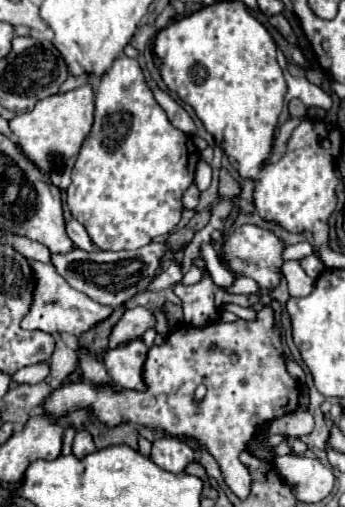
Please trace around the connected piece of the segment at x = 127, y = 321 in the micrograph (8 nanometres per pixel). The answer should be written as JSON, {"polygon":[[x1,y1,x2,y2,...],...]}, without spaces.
{"polygon":[[141,306,127,310,109,334,109,348,117,348,121,344,137,340,151,326,155,326,155,316,151,310]]}

